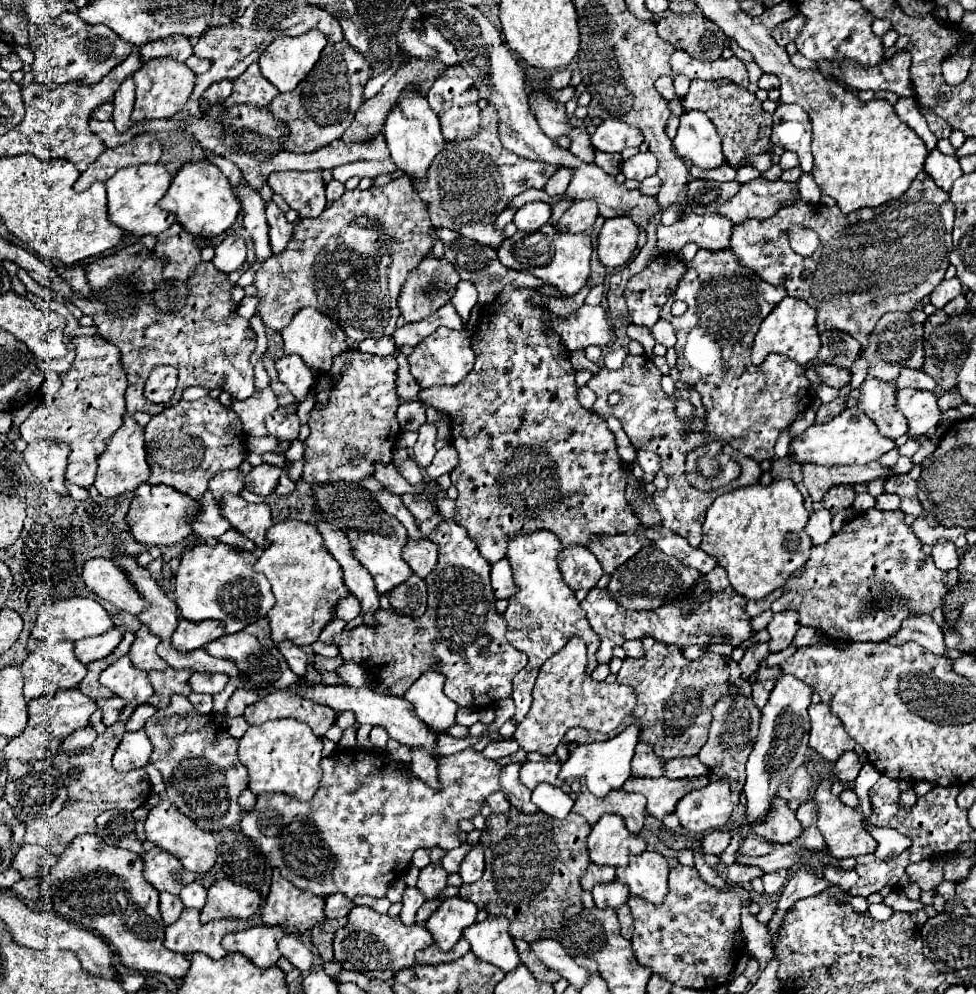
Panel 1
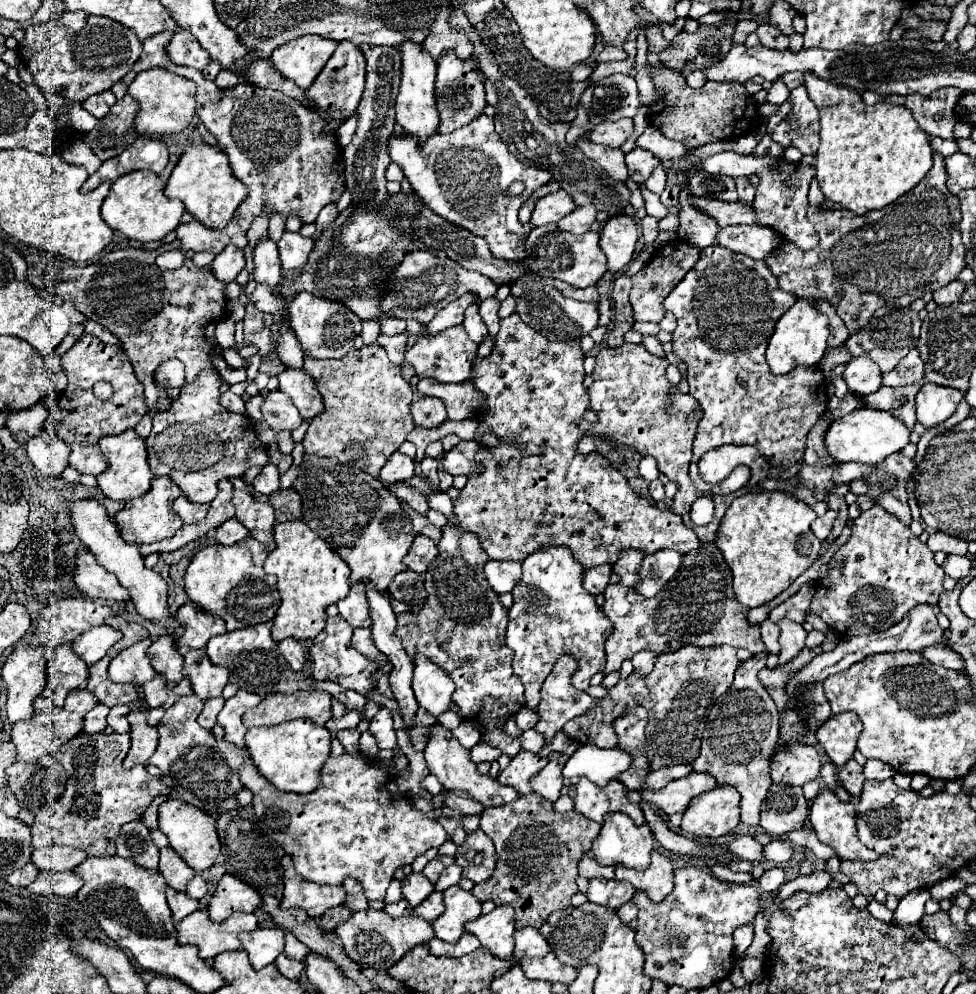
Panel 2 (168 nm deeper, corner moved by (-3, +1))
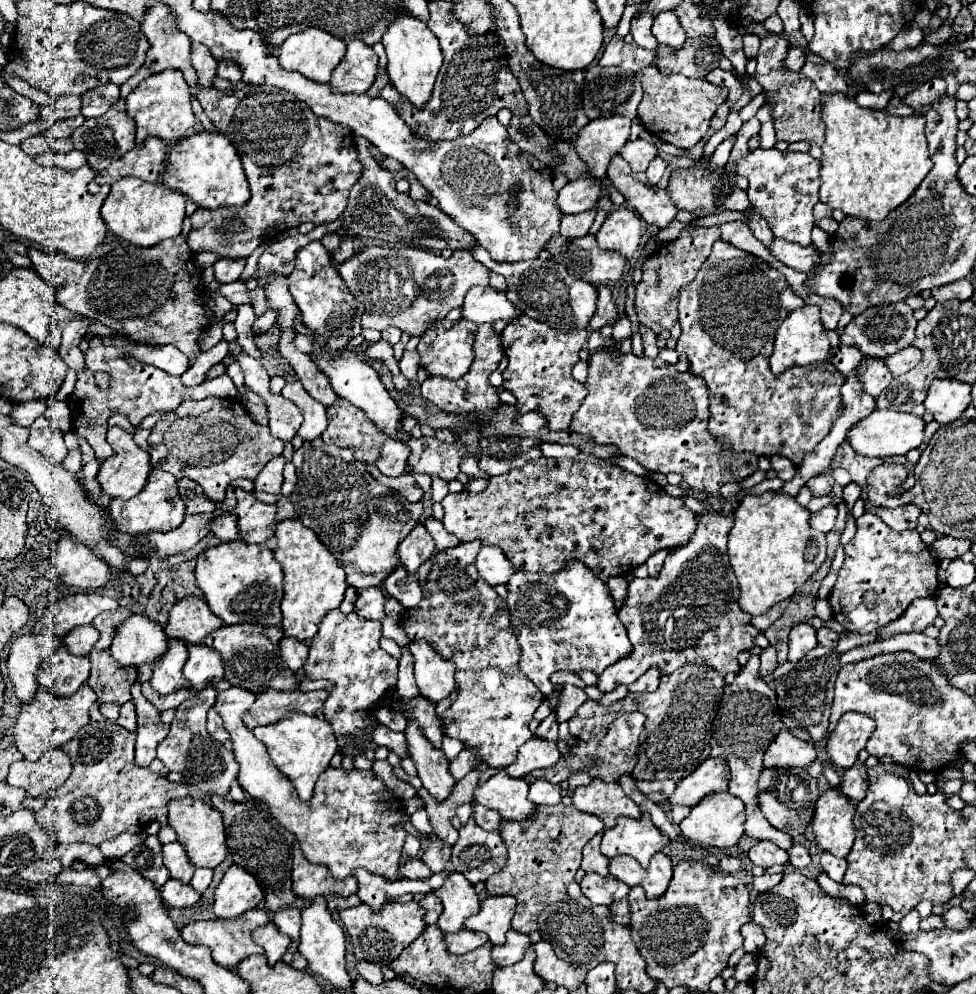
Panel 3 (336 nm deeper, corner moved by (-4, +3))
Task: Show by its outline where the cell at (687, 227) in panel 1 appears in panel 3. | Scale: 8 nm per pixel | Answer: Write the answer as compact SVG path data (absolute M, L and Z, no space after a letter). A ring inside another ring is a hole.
M775 238L773 244L769 246L769 250L777 260L781 260L785 266L789 266L793 270L811 272L821 262L821 254L813 244L799 246L797 242L787 242L787 240Z

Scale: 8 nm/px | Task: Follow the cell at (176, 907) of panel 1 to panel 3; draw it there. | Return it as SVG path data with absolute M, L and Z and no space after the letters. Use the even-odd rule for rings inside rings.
M171 878L169 882L165 882L161 890L161 898L173 908L187 908L187 906L193 906L201 898L201 894L195 892L189 884L183 884L181 880Z

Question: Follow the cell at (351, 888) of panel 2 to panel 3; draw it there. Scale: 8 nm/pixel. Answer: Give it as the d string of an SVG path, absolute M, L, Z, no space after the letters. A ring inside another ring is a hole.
M357 868L353 872L353 876L359 880L357 896L361 898L361 902L369 904L373 910L381 910L387 904L389 898L397 898L397 896L403 896L407 893L429 894L435 892L445 882L445 878L449 876L449 870L433 874L431 878L424 881L397 878L397 880L391 882L391 880L387 880L383 876L377 876L377 874L373 874L365 868Z

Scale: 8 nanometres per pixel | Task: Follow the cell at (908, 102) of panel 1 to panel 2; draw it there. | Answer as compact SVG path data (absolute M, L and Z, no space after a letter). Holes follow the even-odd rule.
M930 136L930 146L934 152L938 152L942 156L950 156L950 154L958 152L958 146L954 140L942 140L938 136Z

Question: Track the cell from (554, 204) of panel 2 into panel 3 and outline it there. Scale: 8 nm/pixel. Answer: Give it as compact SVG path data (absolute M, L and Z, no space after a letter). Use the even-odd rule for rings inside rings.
M581 174L575 180L569 180L559 190L559 208L563 214L579 214L587 212L597 206L597 200L601 196L601 186L595 178L589 174Z

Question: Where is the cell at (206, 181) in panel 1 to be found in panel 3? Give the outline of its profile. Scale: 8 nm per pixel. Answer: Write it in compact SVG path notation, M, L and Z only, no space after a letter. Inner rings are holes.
M197 132L175 142L163 172L163 184L209 210L221 206L243 206L251 198L241 158L227 136L219 132Z

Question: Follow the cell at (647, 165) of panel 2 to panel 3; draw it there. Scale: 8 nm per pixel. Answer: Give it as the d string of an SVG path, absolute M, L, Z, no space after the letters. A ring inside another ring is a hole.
M637 138L633 142L627 142L619 154L625 162L629 162L633 172L645 172L649 162L657 156L657 148L651 142Z

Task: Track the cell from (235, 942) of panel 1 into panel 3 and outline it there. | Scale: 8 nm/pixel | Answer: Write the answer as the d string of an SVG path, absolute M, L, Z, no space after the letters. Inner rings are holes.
M269 922L263 928L253 930L253 940L259 946L265 948L265 956L269 960L269 966L273 966L275 962L279 962L281 956L287 952L289 944L291 944L291 938L285 936L285 934L281 934L273 922Z

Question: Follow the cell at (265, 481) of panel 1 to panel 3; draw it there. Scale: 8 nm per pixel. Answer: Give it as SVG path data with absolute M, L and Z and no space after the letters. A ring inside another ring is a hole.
M275 458L273 462L269 462L261 474L255 480L255 490L257 492L271 492L271 494L279 494L281 484L283 484L283 466L285 466L285 458Z

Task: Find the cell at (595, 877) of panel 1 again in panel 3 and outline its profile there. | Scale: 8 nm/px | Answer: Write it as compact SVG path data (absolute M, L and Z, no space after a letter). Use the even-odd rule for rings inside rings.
M603 832L595 834L595 838L587 842L587 846L585 846L585 850L583 850L581 868L583 868L585 872L595 872L595 874L599 874L599 876L609 876L609 870L607 870L609 858L599 852L601 836L603 836Z

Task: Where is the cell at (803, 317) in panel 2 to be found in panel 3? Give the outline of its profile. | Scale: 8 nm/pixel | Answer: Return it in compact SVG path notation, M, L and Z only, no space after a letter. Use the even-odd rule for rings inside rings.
M803 306L795 312L791 312L783 324L779 326L777 330L777 336L775 336L775 350L773 350L773 356L771 356L771 372L773 374L781 374L793 366L807 366L807 364L813 364L820 360L820 363L829 372L835 372L835 367L829 362L829 338L825 334L825 328L821 324L821 318L819 318L819 310L817 306Z

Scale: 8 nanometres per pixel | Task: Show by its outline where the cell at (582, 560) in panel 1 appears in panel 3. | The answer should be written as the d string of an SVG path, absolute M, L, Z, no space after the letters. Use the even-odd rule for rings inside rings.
M619 576L619 578L609 578L607 582L609 590L611 590L611 596L615 600L625 600L627 598L627 586L625 586L625 578Z

